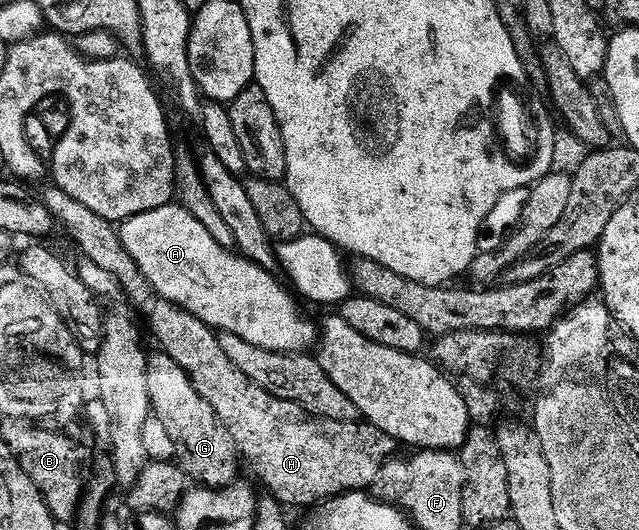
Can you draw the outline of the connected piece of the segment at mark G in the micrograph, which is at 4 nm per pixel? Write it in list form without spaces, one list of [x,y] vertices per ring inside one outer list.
[[[164,354],[157,355],[151,355],[146,361],[150,410],[152,416],[159,419],[161,425],[168,430],[169,437],[172,438],[175,446],[177,463],[195,485],[217,489],[229,487],[239,479],[238,471],[244,468],[243,457],[238,451],[232,434],[228,434],[228,430],[224,426],[224,422],[220,422],[216,410],[212,406],[208,406],[208,402],[198,393],[196,386],[192,386],[188,374],[184,370],[180,370],[180,366],[176,366],[176,362],[172,362],[172,358],[168,358]]]

